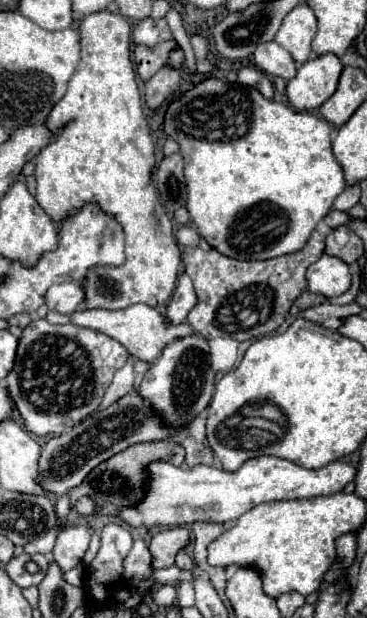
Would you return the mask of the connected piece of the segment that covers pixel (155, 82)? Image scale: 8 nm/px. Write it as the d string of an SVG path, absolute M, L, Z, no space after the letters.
M166 63L156 75L150 77L150 81L146 81L146 85L144 85L144 99L146 99L148 107L150 107L150 109L156 109L156 107L162 105L162 101L170 99L170 97L176 93L178 83L180 83L178 71Z

